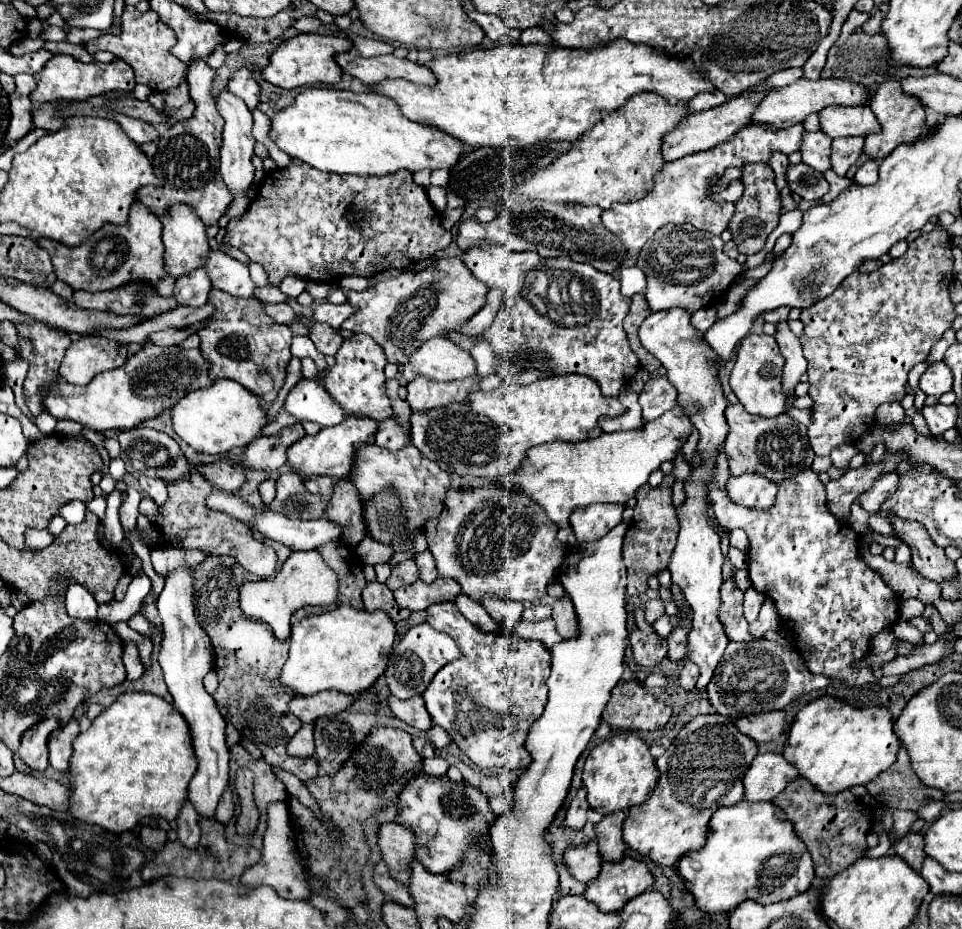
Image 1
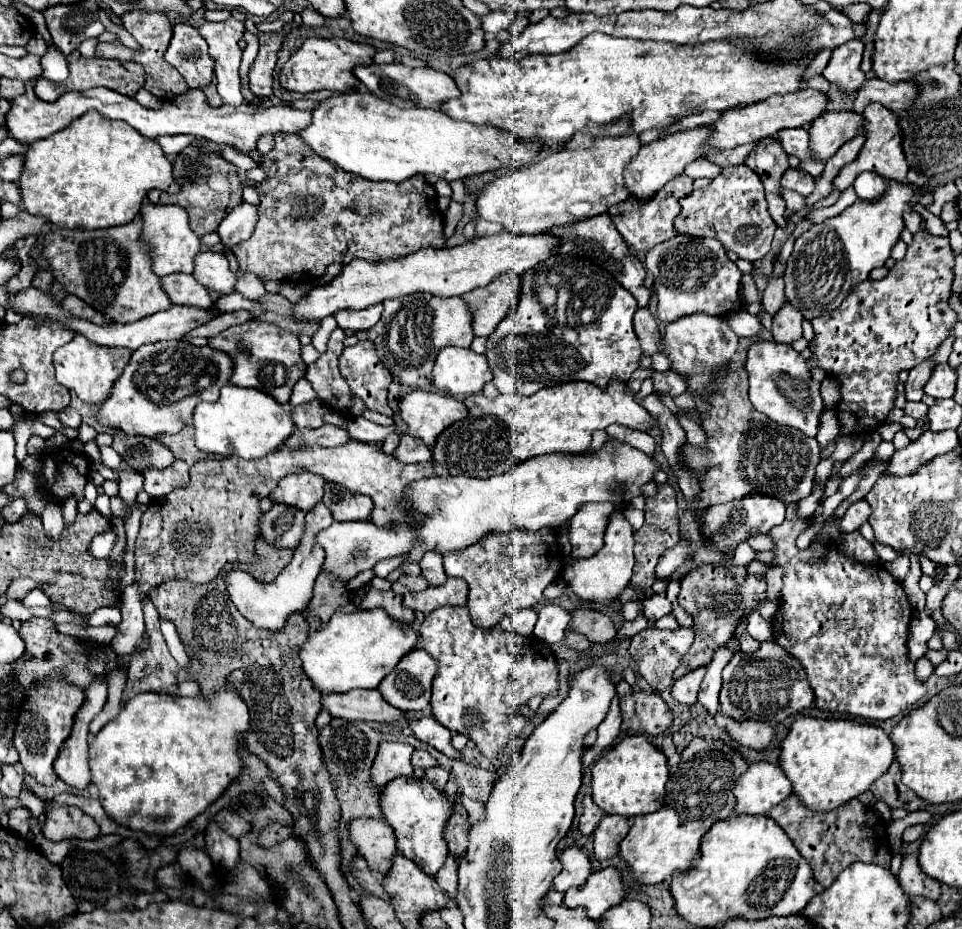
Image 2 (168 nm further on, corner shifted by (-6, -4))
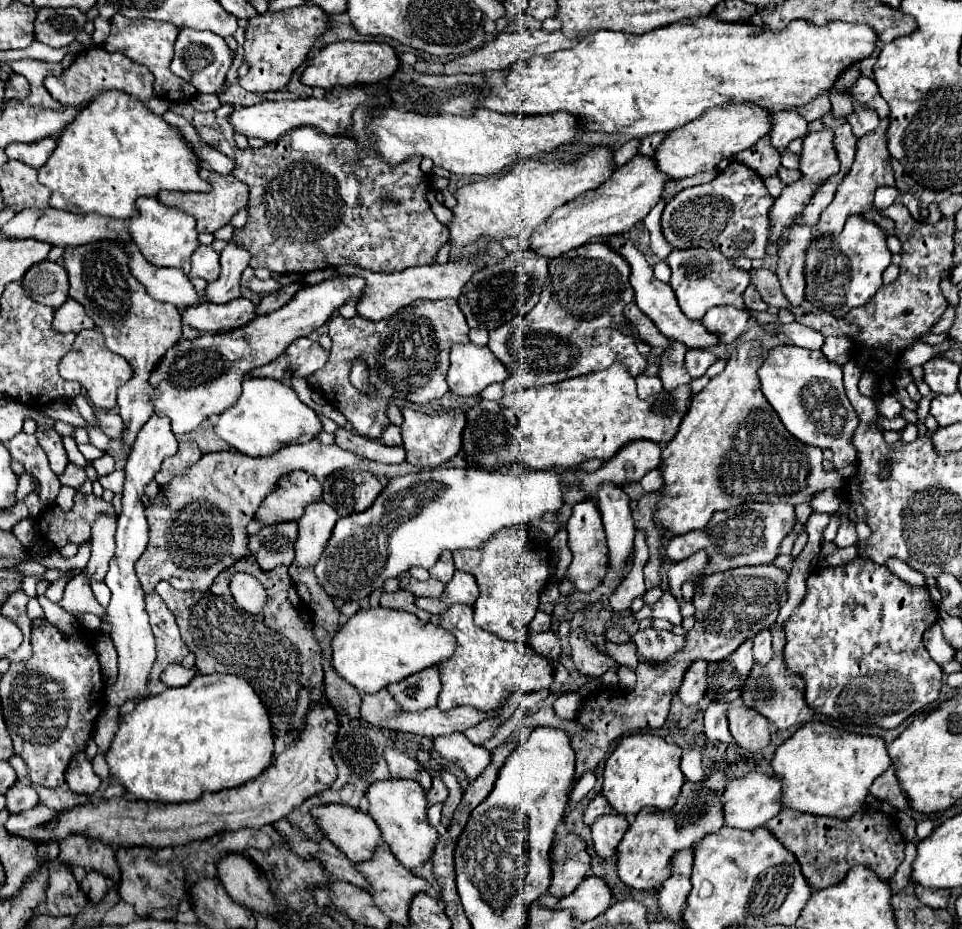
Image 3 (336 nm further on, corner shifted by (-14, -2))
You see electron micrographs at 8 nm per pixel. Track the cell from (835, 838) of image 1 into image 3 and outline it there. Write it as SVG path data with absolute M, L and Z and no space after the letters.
M784 807L774 819L770 819L770 823L766 823L766 829L798 859L802 875L812 889L826 889L840 883L854 865L864 865L882 881L888 881L904 861L904 837L898 831L896 821L880 811L860 809L850 819L840 821L830 817L798 815L798 811Z

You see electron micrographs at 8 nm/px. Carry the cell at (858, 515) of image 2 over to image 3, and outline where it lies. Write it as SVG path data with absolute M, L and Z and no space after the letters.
M846 521L838 527L838 535L834 539L834 545L836 547L850 547L856 543L856 529L854 529L854 523L852 521Z

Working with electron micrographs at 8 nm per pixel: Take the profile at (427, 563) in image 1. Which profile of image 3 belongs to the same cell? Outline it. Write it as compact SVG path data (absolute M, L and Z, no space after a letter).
M444 551L440 557L438 557L438 561L434 563L434 567L430 569L430 577L432 579L438 579L438 581L442 581L442 583L448 583L450 581L450 577L454 575L454 561L452 561L452 555L448 553L448 551Z

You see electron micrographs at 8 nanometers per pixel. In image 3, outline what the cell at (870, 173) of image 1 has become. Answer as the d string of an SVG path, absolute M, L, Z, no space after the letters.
M878 187L876 197L874 197L874 207L878 209L878 213L882 213L886 207L890 207L898 197L898 189L896 187Z

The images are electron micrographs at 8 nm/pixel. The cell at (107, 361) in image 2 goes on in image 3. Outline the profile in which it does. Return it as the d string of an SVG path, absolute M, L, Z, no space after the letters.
M94 329L80 331L70 355L66 355L60 363L60 375L68 381L78 381L88 395L88 401L96 409L116 409L116 391L122 383L126 383L132 377L132 369L118 353L112 353L102 339L102 333Z

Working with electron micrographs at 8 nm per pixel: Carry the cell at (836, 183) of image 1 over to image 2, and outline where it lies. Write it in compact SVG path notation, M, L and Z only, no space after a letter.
M801 161L799 169L810 173L814 178L817 178L823 172L824 163L821 161Z

